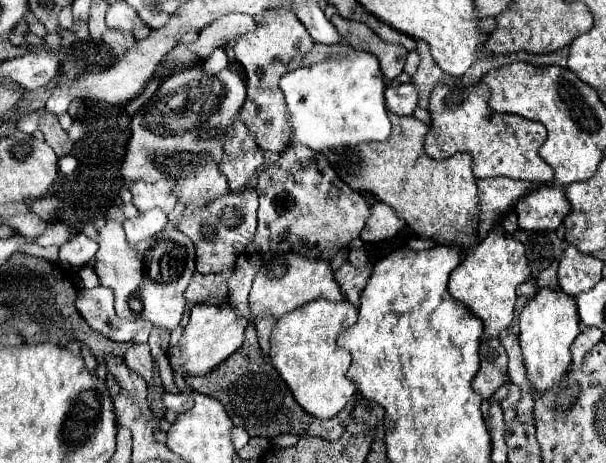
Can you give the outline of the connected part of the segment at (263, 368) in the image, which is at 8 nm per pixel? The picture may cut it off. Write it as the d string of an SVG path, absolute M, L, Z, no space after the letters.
M253 325L247 327L243 347L239 347L239 351L235 351L235 355L225 359L223 365L215 367L215 371L209 371L207 375L201 375L201 377L185 377L185 381L193 391L219 399L223 403L225 411L229 413L229 417L233 419L233 423L243 427L251 437L269 437L271 435L271 439L273 439L281 433L295 433L295 435L309 433L309 435L323 437L327 441L335 441L345 431L347 417L349 417L347 407L339 415L335 415L333 419L327 419L327 421L305 413L301 409L301 405L295 401L295 397L291 395L287 383L281 379L281 375L271 365L271 359L261 353Z

